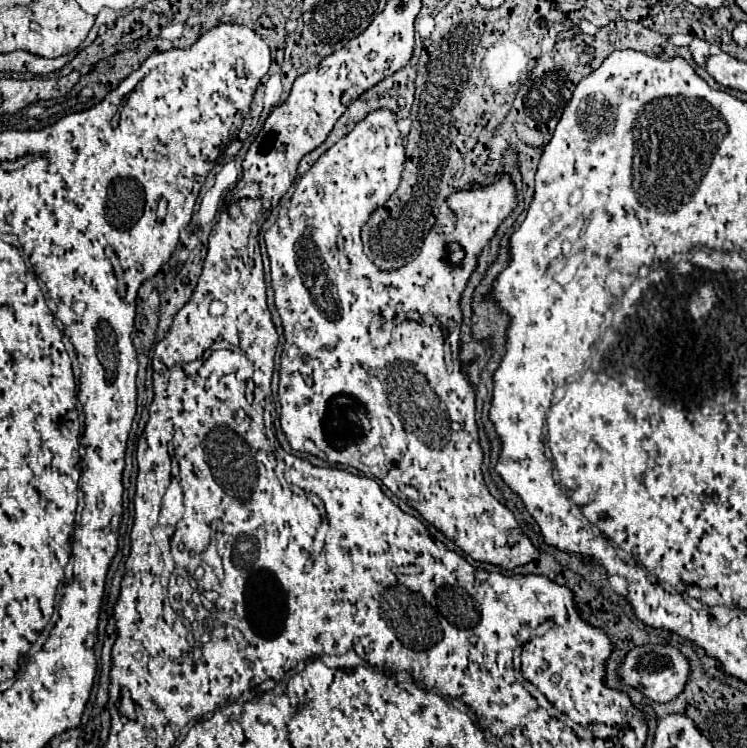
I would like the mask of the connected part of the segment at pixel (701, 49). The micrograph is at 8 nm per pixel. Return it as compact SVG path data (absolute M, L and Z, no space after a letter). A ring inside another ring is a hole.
M693 38L689 50L691 50L693 60L695 60L699 66L705 66L705 62L707 62L707 58L709 58L709 42L705 42L705 40L701 40L701 38Z

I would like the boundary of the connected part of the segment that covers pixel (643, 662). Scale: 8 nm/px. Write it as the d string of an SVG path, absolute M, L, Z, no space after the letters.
M645 644L629 650L623 660L617 664L617 674L623 684L637 688L647 700L653 702L669 702L681 690L685 688L687 674L689 674L689 662L687 658L673 646L661 646L661 644Z

